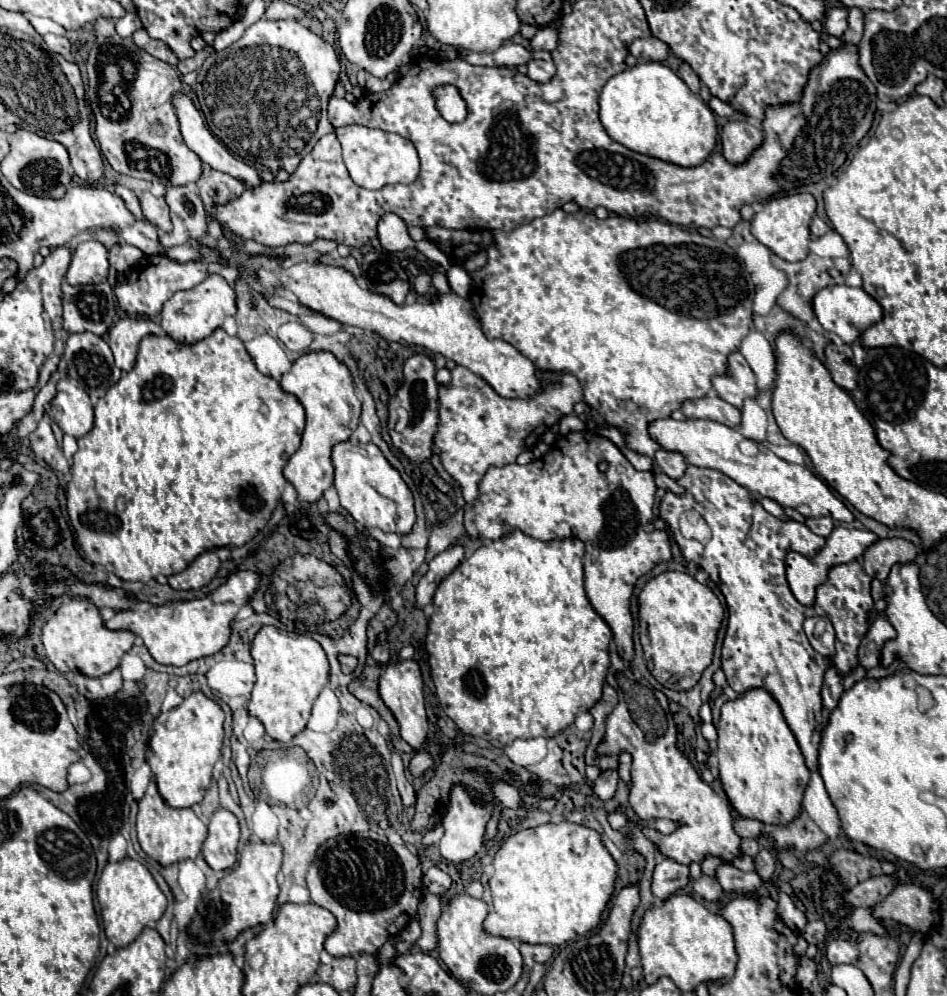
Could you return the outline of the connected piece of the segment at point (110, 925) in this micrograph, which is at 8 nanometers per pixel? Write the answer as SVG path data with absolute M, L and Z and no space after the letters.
M130 857L120 863L108 863L104 867L102 877L98 881L96 897L100 903L104 933L108 941L112 941L118 949L130 945L130 941L134 941L138 933L142 933L142 929L148 927L152 921L158 921L166 909L166 897L158 889L150 871Z

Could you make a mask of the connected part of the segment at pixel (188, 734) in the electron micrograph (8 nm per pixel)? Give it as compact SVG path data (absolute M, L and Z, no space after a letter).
M192 693L176 709L154 719L146 761L150 763L160 797L174 809L186 809L202 801L210 787L212 767L220 759L224 739L224 713L204 693Z

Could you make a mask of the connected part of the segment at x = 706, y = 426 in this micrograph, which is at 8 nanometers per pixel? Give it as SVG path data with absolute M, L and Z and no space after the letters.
M672 417L668 419L656 419L648 425L650 437L666 451L682 453L686 457L686 463L696 467L710 467L726 473L742 487L750 489L752 493L758 493L760 497L770 497L782 507L792 507L800 511L804 517L832 517L836 521L854 521L854 515L850 509L830 491L830 487L816 477L806 465L792 465L774 455L766 445L758 445L756 455L742 455L740 443L742 433L738 429L726 427L718 421L710 419L684 419L676 421Z

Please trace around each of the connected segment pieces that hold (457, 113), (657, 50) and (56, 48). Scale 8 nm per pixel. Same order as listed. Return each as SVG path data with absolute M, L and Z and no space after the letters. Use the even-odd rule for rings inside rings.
M438 85L432 91L434 99L440 99L436 103L436 109L442 113L442 117L450 123L458 123L466 119L466 101L462 101L462 95L458 93L458 87L454 85ZM444 99L444 101L442 101Z
M656 37L636 39L636 41L632 41L628 51L638 61L664 61L670 55L670 47L664 41L656 39Z
M48 33L48 35L44 35L44 41L46 41L46 47L48 47L52 53L60 53L62 57L72 59L72 53L70 53L70 47L72 47L72 45L70 45L70 41L68 41L66 37Z

